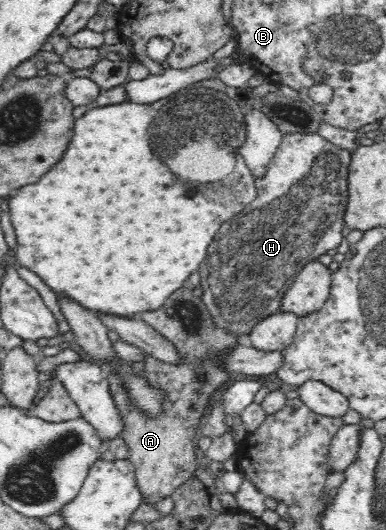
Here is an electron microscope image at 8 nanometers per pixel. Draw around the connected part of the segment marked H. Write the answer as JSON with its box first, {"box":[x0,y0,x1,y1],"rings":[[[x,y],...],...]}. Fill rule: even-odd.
{"box":[200,131,363,334],"rings":[[[297,131],[282,136],[267,175],[255,182],[257,197],[254,202],[243,213],[223,224],[207,252],[207,272],[200,276],[202,300],[209,308],[217,328],[227,328],[233,334],[249,334],[253,326],[264,317],[280,311],[286,288],[291,286],[300,268],[307,261],[318,259],[324,253],[337,254],[336,250],[344,240],[349,162],[352,153],[360,144],[363,144],[363,136],[355,135],[348,147],[339,147],[321,136],[318,131]]]}

